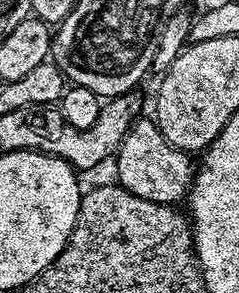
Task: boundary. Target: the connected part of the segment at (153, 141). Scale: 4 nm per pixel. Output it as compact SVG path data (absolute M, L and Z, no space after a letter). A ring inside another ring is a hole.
M140 119L131 124L131 129L119 144L114 161L118 184L133 195L158 205L174 206L179 203L175 201L182 197L184 200L191 192L191 182L195 180L197 172L196 166L191 166L192 158L180 149L173 148L151 119Z

